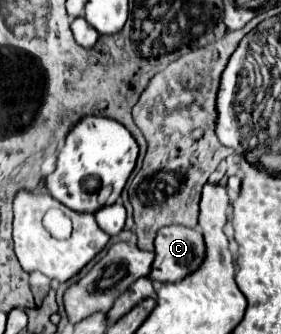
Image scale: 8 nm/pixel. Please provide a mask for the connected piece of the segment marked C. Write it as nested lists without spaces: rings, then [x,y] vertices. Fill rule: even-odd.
[[[180,225],[162,227],[156,235],[154,247],[156,257],[148,277],[150,281],[160,283],[176,283],[184,279],[194,273],[206,257],[202,233]]]

